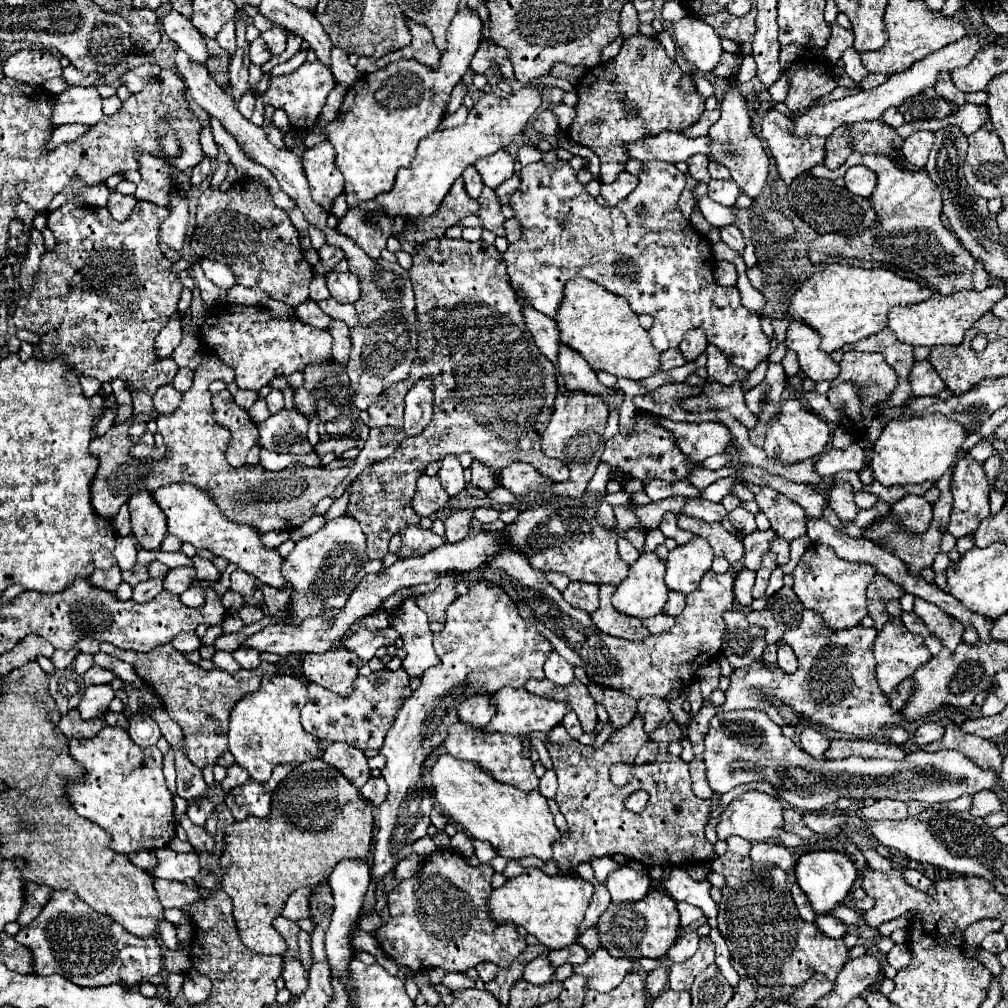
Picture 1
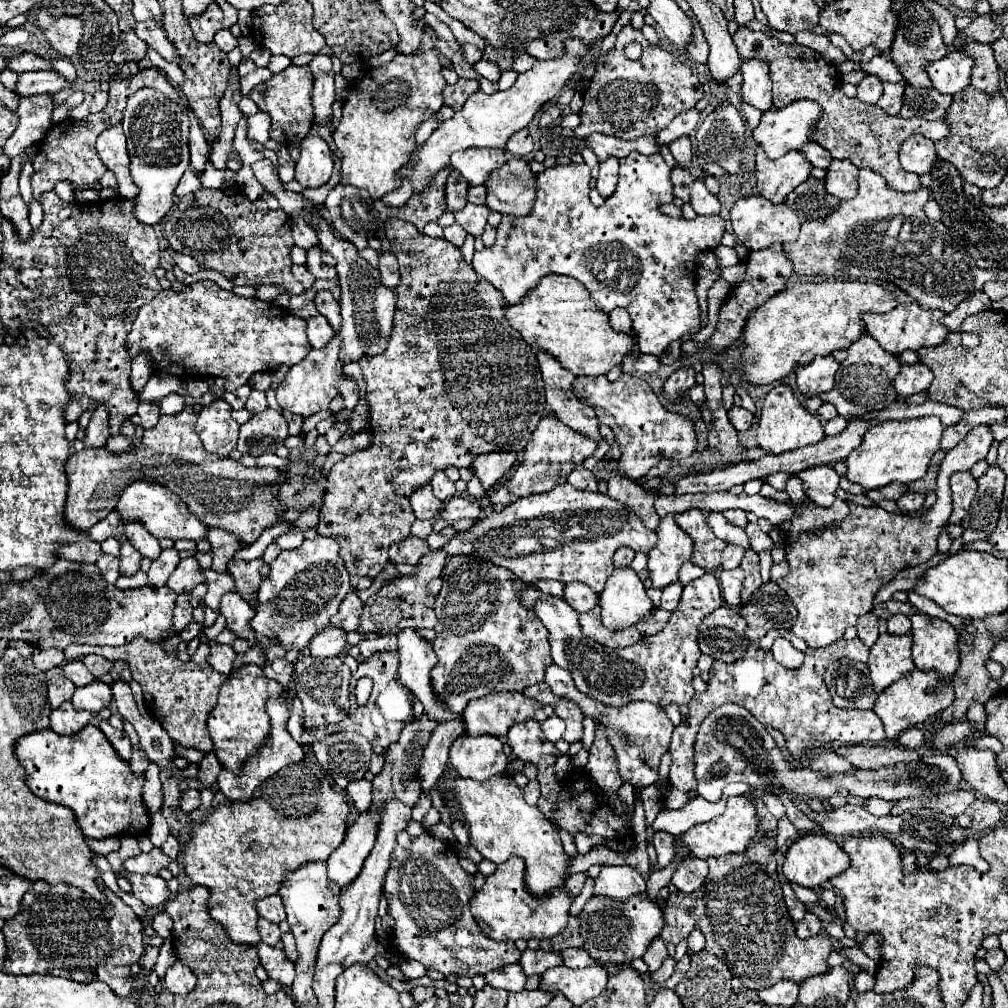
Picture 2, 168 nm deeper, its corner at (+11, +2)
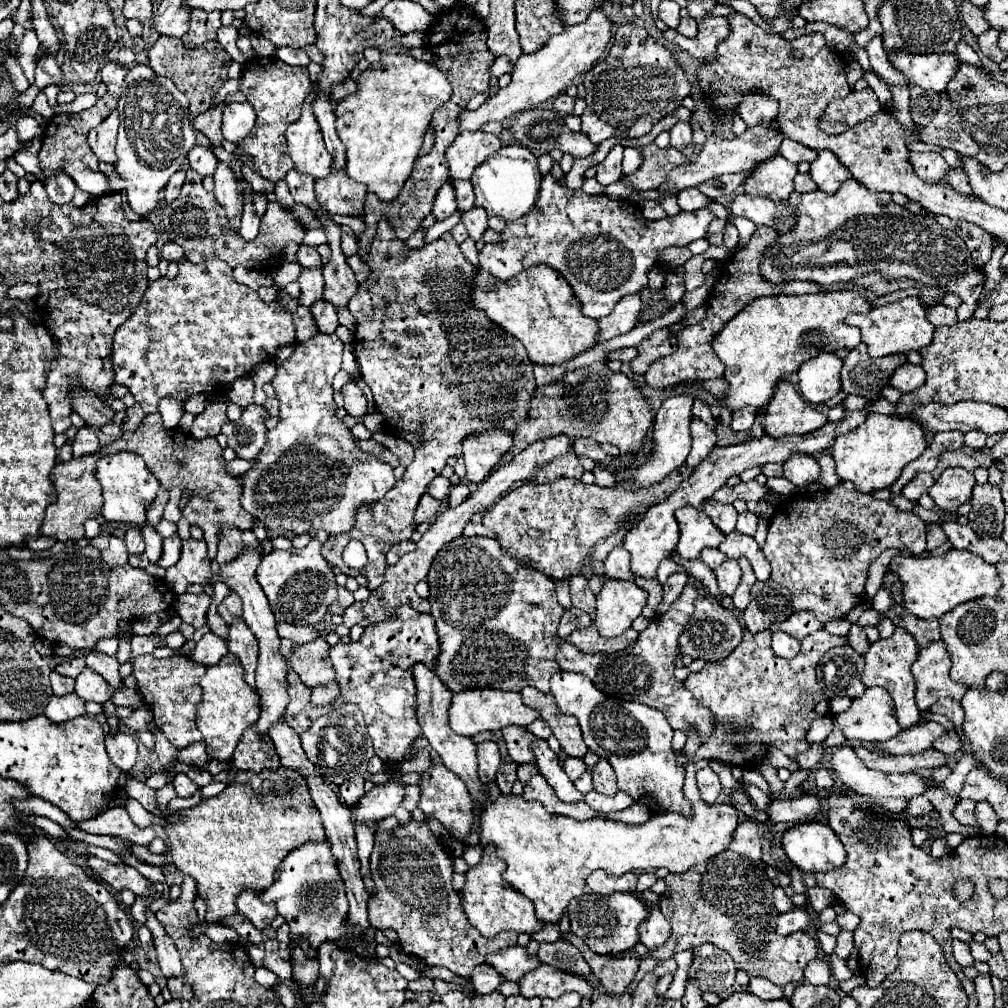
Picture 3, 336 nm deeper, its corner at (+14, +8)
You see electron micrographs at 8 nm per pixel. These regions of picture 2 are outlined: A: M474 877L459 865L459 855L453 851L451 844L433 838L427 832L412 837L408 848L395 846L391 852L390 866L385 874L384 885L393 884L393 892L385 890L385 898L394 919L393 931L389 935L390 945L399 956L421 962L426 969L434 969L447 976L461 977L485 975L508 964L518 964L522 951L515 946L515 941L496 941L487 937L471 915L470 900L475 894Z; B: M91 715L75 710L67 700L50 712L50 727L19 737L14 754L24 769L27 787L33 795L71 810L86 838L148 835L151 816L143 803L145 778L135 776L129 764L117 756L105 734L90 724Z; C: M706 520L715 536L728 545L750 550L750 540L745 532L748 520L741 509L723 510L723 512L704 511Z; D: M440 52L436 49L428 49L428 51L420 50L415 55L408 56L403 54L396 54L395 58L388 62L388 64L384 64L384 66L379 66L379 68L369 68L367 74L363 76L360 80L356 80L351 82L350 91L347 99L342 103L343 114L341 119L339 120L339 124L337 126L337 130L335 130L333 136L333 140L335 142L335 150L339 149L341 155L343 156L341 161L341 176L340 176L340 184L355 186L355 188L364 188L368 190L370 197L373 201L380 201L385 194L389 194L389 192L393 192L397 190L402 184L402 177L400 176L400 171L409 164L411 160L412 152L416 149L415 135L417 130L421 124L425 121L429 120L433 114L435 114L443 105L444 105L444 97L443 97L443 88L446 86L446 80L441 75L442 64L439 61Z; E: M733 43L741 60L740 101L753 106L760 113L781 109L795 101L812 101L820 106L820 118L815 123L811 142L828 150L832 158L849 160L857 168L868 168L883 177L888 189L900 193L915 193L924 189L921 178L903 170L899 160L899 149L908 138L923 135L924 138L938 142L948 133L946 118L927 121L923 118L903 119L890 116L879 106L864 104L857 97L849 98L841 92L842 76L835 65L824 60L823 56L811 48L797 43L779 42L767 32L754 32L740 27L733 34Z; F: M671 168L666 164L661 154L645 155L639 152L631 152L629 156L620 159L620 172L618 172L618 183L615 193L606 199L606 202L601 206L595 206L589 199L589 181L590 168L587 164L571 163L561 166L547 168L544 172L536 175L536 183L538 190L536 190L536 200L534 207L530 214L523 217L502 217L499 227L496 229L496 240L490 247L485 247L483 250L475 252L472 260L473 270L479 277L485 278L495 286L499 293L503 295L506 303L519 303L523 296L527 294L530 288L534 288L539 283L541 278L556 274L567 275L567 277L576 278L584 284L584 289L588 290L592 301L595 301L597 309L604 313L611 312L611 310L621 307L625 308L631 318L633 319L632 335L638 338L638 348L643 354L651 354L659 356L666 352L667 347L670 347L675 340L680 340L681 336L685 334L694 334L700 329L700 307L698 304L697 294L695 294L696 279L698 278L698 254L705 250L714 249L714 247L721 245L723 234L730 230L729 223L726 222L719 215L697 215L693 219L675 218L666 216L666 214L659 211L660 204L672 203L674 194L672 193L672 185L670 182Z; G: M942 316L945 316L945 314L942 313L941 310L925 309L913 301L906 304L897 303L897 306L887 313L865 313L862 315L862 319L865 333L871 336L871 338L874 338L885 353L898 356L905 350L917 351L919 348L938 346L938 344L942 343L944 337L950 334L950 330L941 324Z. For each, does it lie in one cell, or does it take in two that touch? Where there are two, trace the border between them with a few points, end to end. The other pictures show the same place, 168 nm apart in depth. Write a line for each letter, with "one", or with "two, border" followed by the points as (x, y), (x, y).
A: one
B: two, border (89, 724), (87, 723), (77, 731), (66, 736), (57, 733), (49, 727)
C: two, border (722, 512), (722, 515), (731, 524), (743, 529)
D: one
E: two, border (742, 63), (746, 60), (761, 60), (767, 66), (771, 83), (771, 100), (774, 108)
F: one
G: one

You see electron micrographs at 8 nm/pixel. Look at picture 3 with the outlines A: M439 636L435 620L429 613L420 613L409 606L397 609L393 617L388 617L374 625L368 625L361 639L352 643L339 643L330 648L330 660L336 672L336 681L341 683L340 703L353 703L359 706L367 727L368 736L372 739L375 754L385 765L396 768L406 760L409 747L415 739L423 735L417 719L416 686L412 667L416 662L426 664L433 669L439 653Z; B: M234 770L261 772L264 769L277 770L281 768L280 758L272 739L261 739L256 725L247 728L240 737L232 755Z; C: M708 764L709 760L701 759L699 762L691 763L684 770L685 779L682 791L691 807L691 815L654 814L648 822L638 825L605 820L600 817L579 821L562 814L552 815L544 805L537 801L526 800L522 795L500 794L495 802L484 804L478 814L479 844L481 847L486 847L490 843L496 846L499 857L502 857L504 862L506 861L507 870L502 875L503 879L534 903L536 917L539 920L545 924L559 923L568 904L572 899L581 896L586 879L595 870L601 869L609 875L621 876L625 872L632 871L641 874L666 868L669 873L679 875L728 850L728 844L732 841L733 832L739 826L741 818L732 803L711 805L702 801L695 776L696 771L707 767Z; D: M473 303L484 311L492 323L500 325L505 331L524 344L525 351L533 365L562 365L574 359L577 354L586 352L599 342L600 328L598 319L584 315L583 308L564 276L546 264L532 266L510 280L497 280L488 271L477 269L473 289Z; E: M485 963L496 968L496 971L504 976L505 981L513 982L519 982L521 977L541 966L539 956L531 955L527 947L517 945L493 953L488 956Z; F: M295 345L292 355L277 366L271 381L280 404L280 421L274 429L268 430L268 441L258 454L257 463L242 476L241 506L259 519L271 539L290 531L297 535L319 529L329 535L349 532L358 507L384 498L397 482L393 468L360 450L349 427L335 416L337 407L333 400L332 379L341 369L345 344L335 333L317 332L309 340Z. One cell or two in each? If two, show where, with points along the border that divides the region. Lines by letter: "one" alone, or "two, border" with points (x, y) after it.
A: one
B: one
C: one
D: one
E: one
F: one

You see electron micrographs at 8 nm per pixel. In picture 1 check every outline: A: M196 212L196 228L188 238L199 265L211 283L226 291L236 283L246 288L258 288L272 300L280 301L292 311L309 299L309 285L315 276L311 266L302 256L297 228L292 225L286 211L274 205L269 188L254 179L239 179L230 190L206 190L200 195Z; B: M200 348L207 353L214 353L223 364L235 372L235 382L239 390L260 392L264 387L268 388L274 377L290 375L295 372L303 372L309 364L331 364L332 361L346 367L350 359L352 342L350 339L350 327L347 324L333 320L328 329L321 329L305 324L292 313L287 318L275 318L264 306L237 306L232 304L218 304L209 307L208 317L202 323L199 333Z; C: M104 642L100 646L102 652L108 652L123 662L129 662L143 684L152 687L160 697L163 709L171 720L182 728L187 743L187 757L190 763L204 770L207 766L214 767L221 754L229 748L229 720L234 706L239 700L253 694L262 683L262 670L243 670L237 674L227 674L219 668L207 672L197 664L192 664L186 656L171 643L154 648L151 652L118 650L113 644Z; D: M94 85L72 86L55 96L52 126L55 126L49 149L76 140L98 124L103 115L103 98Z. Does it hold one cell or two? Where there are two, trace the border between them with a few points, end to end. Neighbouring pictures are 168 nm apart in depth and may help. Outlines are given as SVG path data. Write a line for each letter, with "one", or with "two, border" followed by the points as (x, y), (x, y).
A: two, border (198, 260), (207, 257), (224, 263), (231, 270), (237, 282)
B: two, border (328, 329), (332, 338), (330, 354), (333, 360)
C: one
D: two, border (91, 126), (85, 123), (73, 122), (55, 127)

